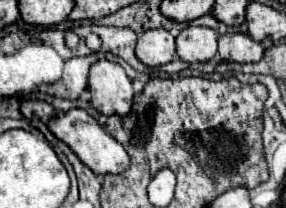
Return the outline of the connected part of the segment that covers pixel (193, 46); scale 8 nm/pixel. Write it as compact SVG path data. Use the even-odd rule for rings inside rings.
M186 27L176 37L176 55L188 63L210 61L218 51L218 31L212 27Z

